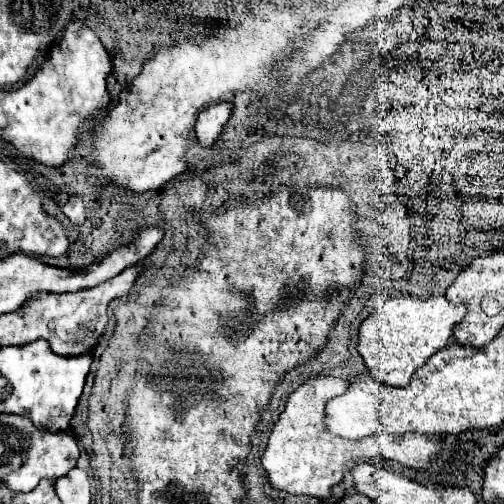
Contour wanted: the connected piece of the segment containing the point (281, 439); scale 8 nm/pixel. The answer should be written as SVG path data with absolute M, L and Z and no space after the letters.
M272 428L266 450L260 458L268 480L274 488L288 494L306 494L314 498L330 498L332 488L344 480L350 462L376 460L376 440L344 440L332 436L328 428Z

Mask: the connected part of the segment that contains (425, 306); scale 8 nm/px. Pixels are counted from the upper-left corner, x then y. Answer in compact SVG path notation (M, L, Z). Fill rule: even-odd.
M432 296L428 300L416 300L416 298L388 298L384 304L378 304L370 316L360 324L358 330L358 352L364 358L368 372L378 378L380 382L388 386L404 386L404 382L410 382L410 376L426 364L430 352L442 350L450 338L454 326L464 318L466 304L452 304L446 296Z

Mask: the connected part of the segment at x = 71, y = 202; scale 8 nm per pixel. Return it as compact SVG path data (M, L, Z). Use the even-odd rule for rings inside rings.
M70 196L68 202L64 204L62 212L64 212L64 214L68 216L68 220L74 222L74 224L82 224L82 222L86 220L86 204L84 204L84 200L82 200L80 196Z

